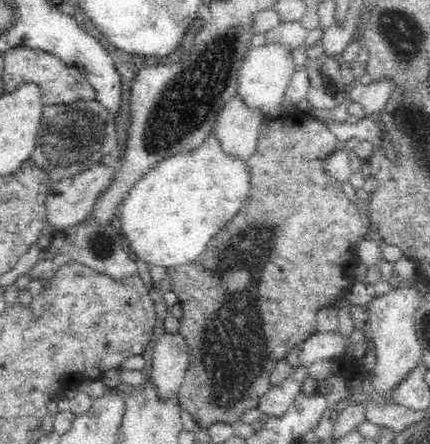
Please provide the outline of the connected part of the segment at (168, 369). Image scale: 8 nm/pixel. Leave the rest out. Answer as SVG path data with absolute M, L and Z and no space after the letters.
M179 330L158 335L152 357L152 375L161 393L170 395L171 391L179 390L190 358L185 336Z

